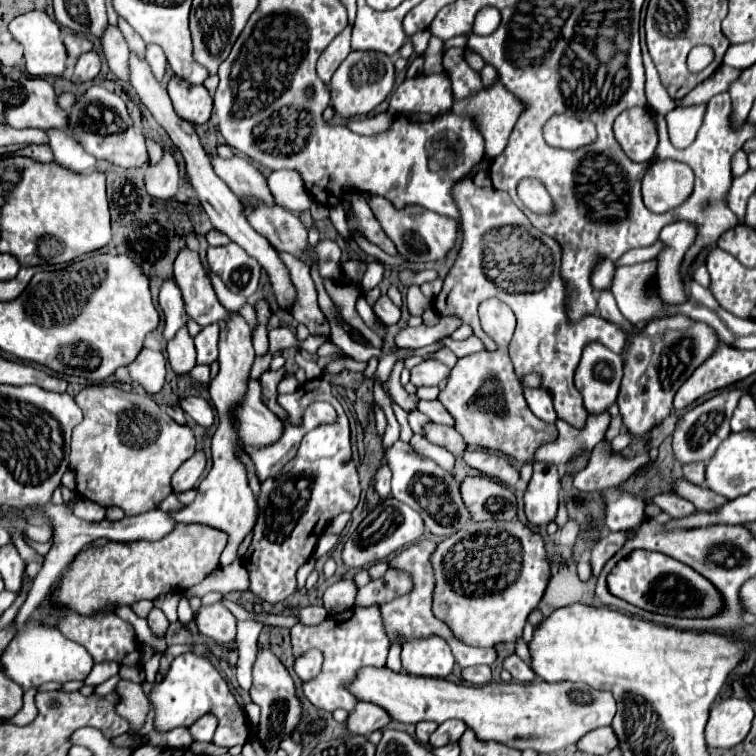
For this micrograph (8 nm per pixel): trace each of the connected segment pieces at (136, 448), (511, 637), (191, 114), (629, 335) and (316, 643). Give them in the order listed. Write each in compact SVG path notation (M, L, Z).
M92 385L82 389L76 397L84 411L84 421L72 433L70 465L76 469L76 491L80 497L100 503L102 507L118 505L126 515L138 515L150 509L172 493L172 473L196 451L196 439L190 427L172 421L150 395L126 393L114 387Z
M520 521L470 523L466 529L460 529L438 543L430 555L430 565L436 575L432 613L450 627L456 639L470 647L494 647L508 641L516 643L522 637L528 615L538 607L550 579L550 565L542 537Z
M172 75L168 85L168 95L176 113L190 121L190 123L206 123L212 113L212 97L208 95L206 87L190 85L188 81Z
M610 291L600 293L598 311L602 319L610 323L618 323L618 327L626 335L626 345L622 351L622 355L626 357L624 379L622 379L622 389L618 395L618 405L620 405L624 429L632 437L642 437L670 415L672 399L678 387L716 349L718 335L716 331L712 331L710 325L684 319L682 315L676 315L672 319L650 321L644 329L638 329L636 325L628 323L628 319L624 319Z
M380 605L352 607L342 613L328 615L318 625L294 625L290 629L292 655L300 657L310 649L318 649L324 655L324 665L320 675L312 683L304 683L304 695L324 711L346 709L352 711L358 699L348 691L348 685L356 679L362 667L384 667L390 639L384 629L384 619L380 615Z

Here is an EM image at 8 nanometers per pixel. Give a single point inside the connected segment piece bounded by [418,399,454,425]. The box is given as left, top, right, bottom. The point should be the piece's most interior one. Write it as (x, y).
(434, 410)

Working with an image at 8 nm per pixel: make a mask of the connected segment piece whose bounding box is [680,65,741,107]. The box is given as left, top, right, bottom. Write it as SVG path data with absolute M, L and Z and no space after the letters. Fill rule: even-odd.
M722 65L712 76L696 85L686 97L680 99L682 107L690 105L702 105L708 99L712 99L718 93L724 93L730 89L730 85L739 77L741 70Z

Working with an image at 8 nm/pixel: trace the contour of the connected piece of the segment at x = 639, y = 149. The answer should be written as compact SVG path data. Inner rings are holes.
M644 107L628 109L618 115L614 135L626 155L634 161L650 161L656 149L656 127L652 113Z

